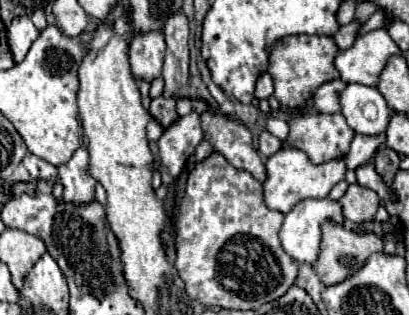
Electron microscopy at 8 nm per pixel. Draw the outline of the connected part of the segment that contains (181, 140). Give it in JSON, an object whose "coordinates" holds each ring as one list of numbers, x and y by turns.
{"coordinates":[[191,111,189,115,177,119,159,139,159,157,161,157,161,177,163,185,171,185,183,171,189,155,203,141,203,131,199,123,199,113]]}

